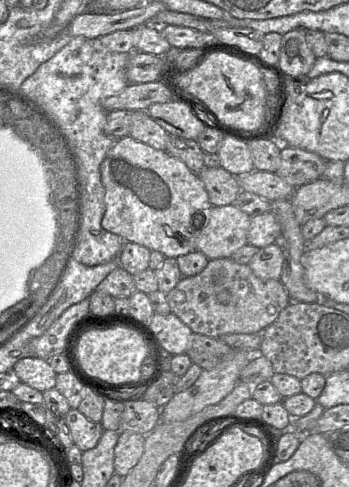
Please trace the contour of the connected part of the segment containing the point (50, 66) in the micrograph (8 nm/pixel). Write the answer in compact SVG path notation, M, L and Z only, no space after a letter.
M72 37L68 44L41 64L16 91L37 107L58 128L73 154L80 190L81 224L72 258L86 266L96 266L118 260L118 255L125 244L122 237L106 231L101 225L105 212L105 188L101 181L100 165L116 141L104 132L108 113L103 109L101 103L105 98L121 92L129 85L126 78L126 67L131 54L132 52L118 53L105 50L100 44L100 38Z

